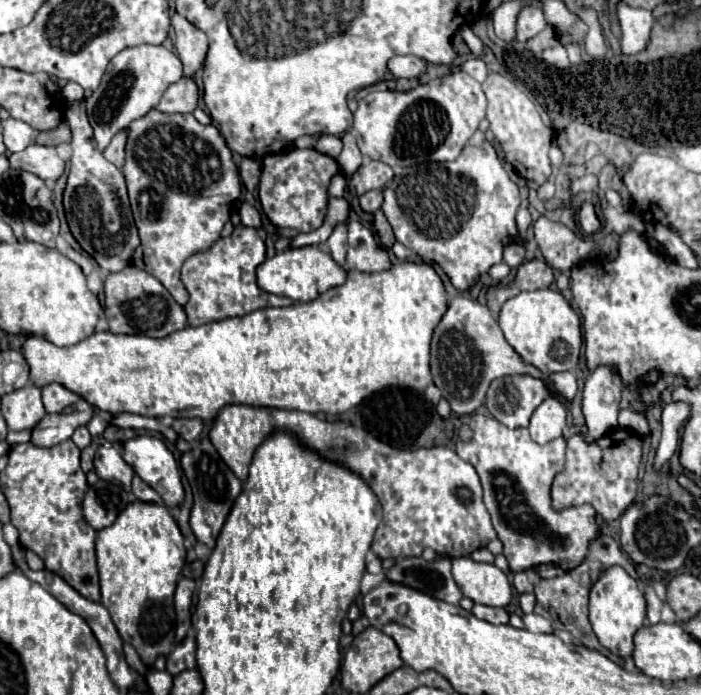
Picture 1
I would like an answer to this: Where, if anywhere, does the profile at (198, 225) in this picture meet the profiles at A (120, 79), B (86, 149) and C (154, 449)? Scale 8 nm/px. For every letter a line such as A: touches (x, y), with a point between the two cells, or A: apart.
A: touches (141, 116)
B: touches (131, 212)
C: apart

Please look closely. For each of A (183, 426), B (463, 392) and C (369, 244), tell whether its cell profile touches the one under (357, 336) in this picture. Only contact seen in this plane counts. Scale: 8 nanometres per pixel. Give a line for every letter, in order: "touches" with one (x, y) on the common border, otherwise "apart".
A: touches (190, 418)
B: touches (430, 341)
C: touches (370, 272)

